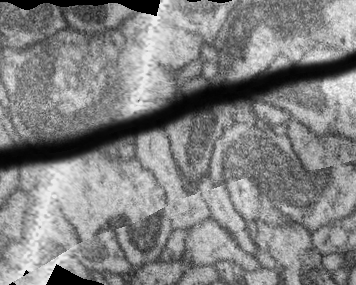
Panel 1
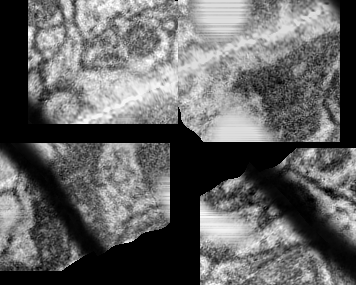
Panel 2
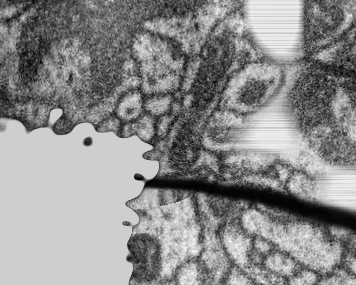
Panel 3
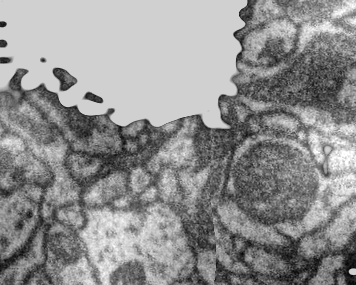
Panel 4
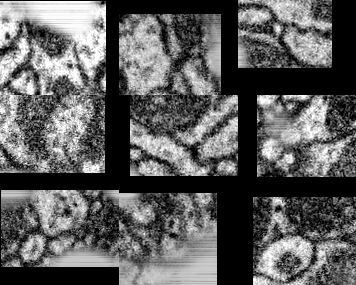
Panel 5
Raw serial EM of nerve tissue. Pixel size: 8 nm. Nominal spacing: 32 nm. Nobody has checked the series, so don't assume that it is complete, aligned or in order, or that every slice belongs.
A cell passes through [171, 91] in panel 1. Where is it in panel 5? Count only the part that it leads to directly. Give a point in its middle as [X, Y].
[34, 249]

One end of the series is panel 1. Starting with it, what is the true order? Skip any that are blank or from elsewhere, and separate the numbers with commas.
1, 2, 4, 5, 3

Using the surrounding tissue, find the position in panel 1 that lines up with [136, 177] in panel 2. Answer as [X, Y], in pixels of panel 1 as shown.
[64, 65]

